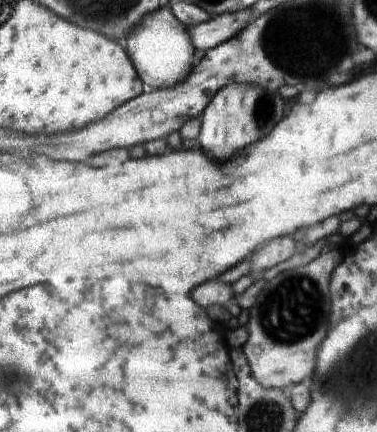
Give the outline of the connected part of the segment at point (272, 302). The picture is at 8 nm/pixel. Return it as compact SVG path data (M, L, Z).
M339 247L321 251L316 259L307 265L291 267L289 270L280 272L276 277L265 283L257 295L255 305L244 315L246 318L249 337L242 345L242 350L248 357L249 365L252 368L253 377L256 377L267 387L285 389L291 383L299 383L305 377L309 377L315 369L315 351L319 341L324 339L327 321L329 321L329 279L333 269L341 263L344 255Z

